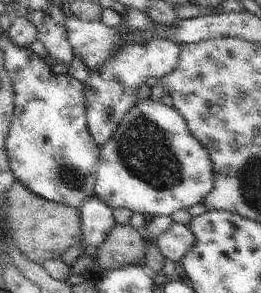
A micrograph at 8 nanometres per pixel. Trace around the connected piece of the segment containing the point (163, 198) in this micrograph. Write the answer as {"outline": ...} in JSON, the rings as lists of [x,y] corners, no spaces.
{"outline":[[[161,100],[140,101],[126,117],[110,144],[102,147],[102,166],[98,172],[97,194],[112,208],[129,208],[152,217],[170,215],[202,204],[216,190],[216,166],[206,144],[190,130],[188,118]]]}

